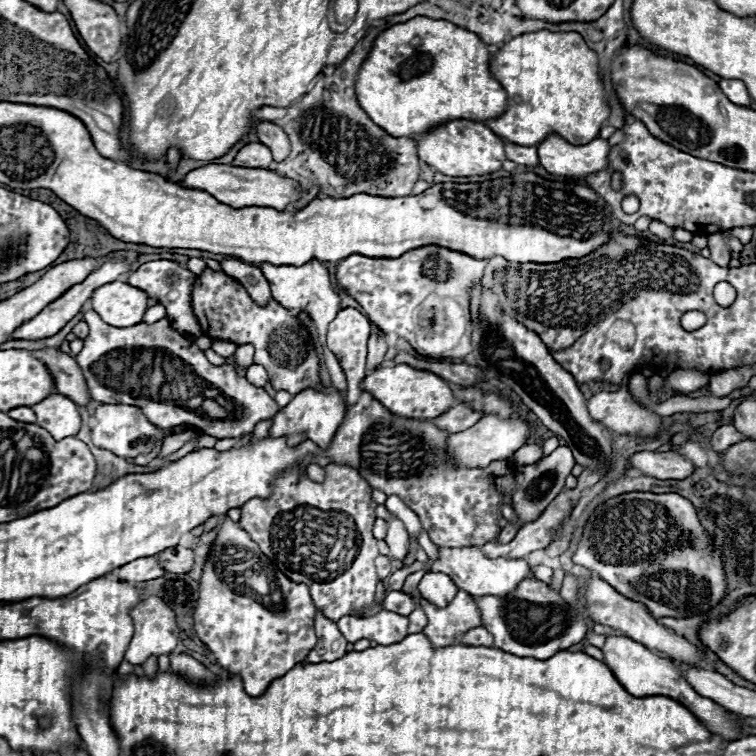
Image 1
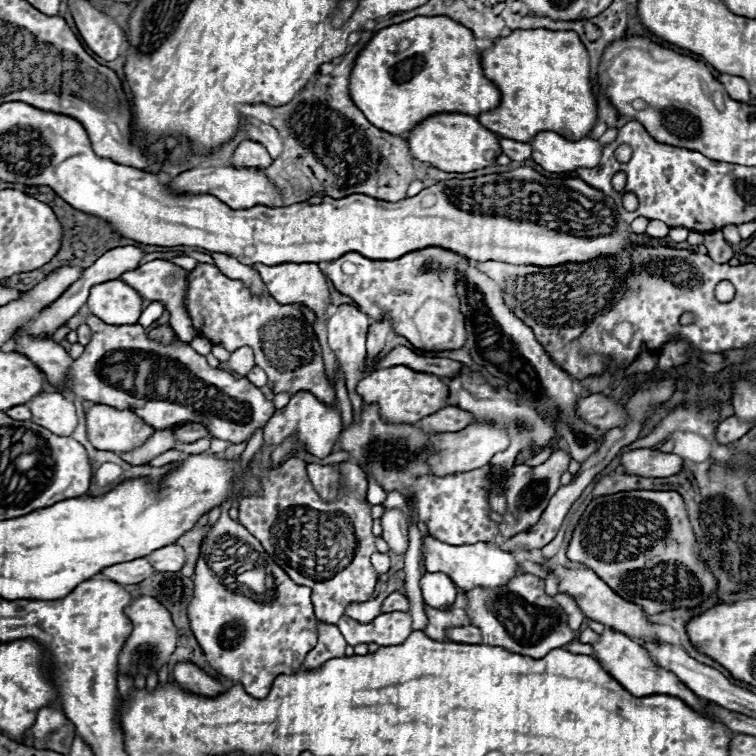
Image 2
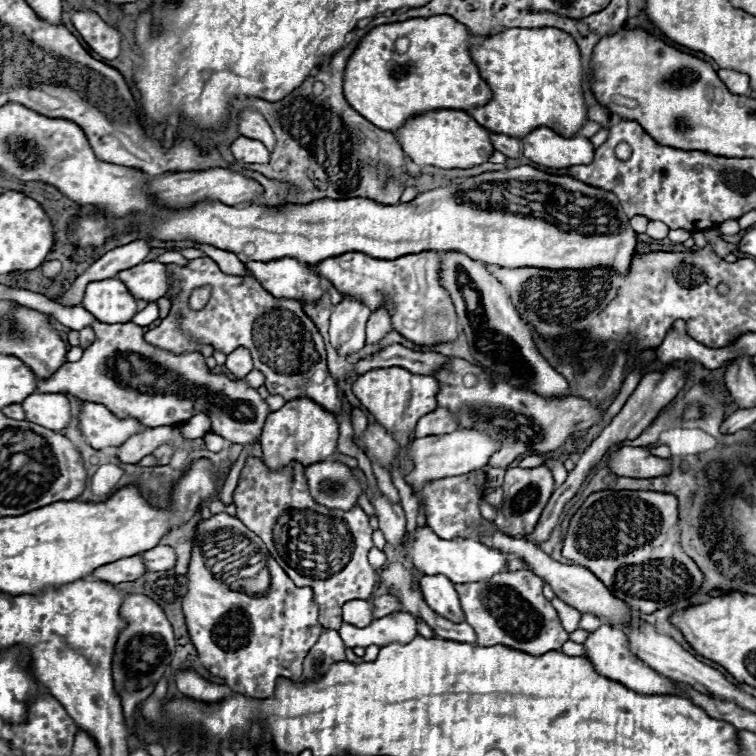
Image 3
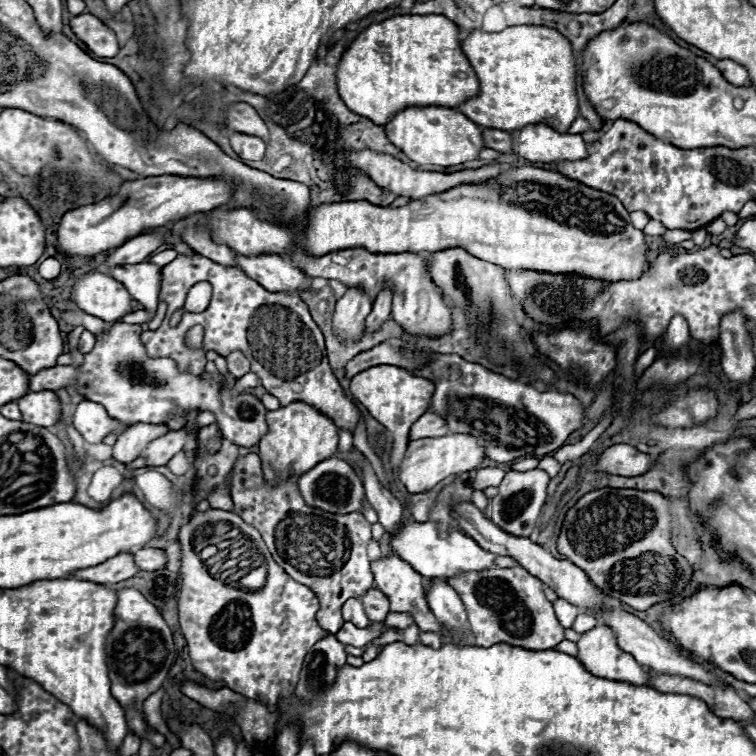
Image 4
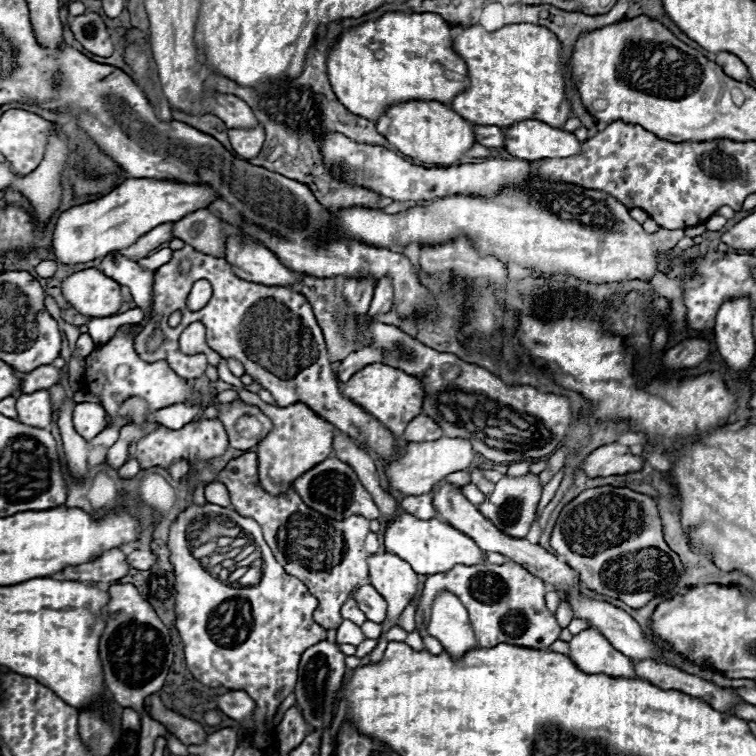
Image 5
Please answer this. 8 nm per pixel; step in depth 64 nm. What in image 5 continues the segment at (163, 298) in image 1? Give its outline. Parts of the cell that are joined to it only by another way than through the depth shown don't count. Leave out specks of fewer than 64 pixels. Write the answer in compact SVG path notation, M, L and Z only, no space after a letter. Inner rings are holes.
M108 254L102 264L100 270L110 276L112 280L116 280L118 284L126 286L134 298L134 302L138 304L138 308L144 310L144 322L140 326L146 326L152 318L152 304L154 304L154 270L144 270L138 262L126 260L122 256L116 254Z

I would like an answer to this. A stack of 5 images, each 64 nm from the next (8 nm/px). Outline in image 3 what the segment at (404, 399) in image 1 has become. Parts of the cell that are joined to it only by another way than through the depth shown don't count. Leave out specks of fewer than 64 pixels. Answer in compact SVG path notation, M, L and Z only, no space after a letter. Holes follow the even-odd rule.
M392 366L392 368L370 370L358 376L358 380L352 386L352 392L384 428L390 428L390 432L400 444L406 444L406 436L410 436L416 422L438 408L436 394L440 392L440 384L434 376L412 374L404 368Z

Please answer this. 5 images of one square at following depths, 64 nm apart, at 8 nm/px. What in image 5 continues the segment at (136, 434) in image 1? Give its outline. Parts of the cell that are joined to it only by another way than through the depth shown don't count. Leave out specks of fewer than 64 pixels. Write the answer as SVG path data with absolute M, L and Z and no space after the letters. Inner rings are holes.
M94 402L76 404L76 408L74 408L74 428L86 440L96 438L104 428L108 428L106 410L102 408L102 404L94 404Z

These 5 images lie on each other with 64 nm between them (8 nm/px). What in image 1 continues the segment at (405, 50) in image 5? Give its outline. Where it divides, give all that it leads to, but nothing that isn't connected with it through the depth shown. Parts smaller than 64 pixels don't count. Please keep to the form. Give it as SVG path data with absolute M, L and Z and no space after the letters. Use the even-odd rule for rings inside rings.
M424 16L384 30L364 60L356 98L364 112L394 138L426 134L450 120L486 122L508 110L508 94L490 72L492 54L478 34Z

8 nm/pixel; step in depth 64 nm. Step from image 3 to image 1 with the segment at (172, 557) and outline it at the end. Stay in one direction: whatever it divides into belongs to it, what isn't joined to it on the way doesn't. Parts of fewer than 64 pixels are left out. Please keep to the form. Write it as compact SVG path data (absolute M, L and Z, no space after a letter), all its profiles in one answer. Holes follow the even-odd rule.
M174 546L174 548L168 548L166 552L160 552L158 560L166 568L166 572L184 574L184 572L190 572L194 566L194 552L190 548Z

